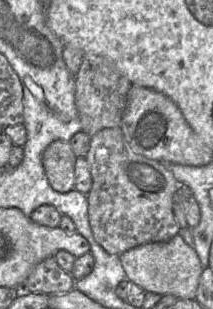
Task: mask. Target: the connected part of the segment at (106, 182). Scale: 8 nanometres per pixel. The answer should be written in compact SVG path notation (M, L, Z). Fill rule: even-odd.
M105 128L90 137L86 155L92 185L87 193L93 236L109 254L122 253L148 243L165 242L179 233L172 205L177 180L168 167L136 154L121 128Z

